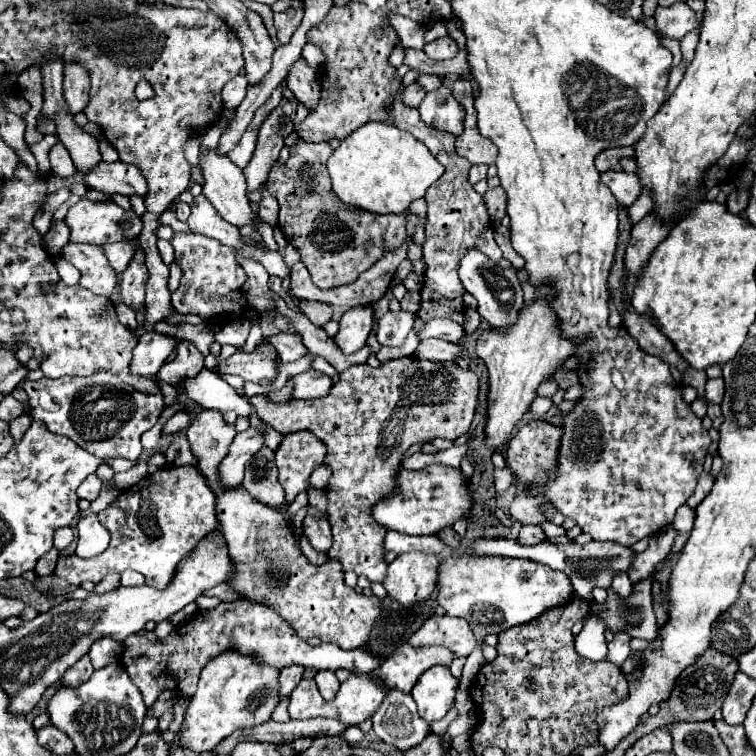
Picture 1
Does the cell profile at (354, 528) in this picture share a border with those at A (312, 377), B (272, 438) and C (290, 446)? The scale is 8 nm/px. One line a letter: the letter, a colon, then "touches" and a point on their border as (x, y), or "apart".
A: touches (316, 397)
B: touches (276, 430)
C: touches (314, 436)

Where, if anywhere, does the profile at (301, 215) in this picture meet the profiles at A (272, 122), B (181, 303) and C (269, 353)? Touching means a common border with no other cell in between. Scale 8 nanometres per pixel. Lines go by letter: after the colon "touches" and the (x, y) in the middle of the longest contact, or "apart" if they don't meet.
A: touches (269, 172)
B: apart
C: apart

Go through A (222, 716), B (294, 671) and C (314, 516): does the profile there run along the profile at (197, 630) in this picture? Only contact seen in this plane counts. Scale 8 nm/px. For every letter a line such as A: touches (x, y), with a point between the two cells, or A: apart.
A: touches (243, 653)
B: touches (293, 664)
C: apart

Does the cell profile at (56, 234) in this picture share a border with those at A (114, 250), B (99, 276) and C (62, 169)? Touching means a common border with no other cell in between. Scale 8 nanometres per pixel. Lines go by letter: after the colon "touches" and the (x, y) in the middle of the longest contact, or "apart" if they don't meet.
A: apart
B: touches (62, 247)
C: apart

